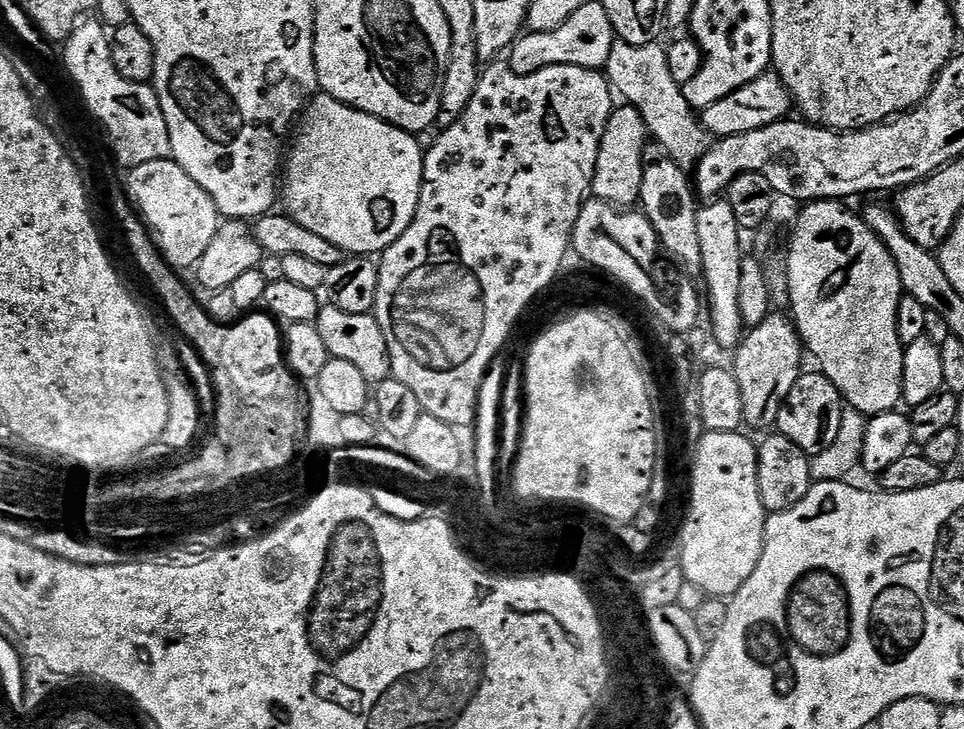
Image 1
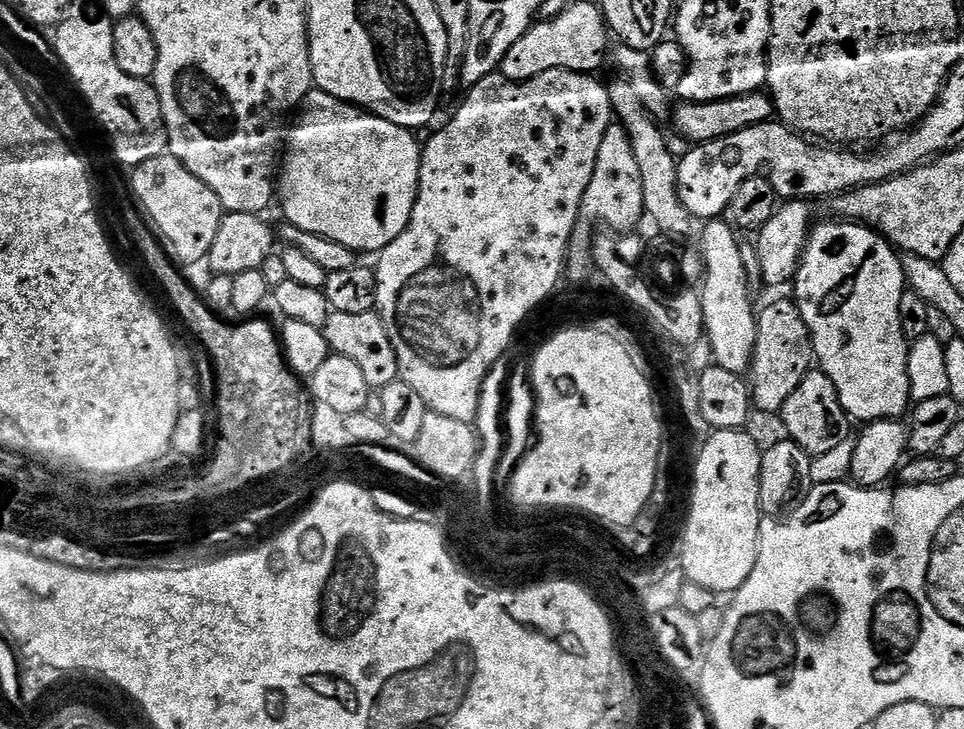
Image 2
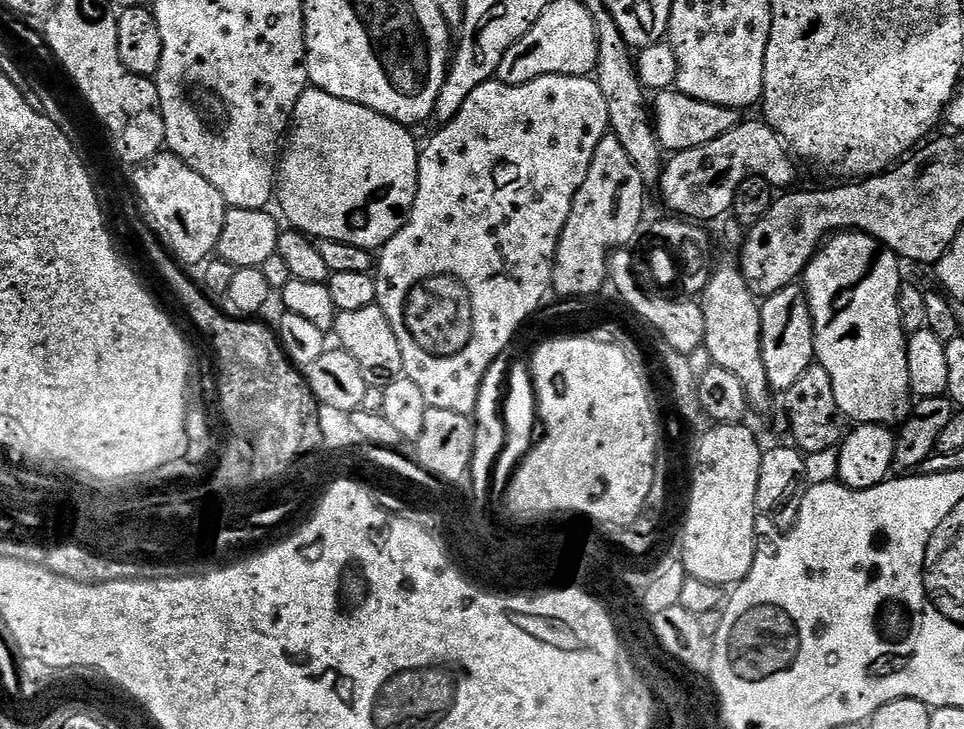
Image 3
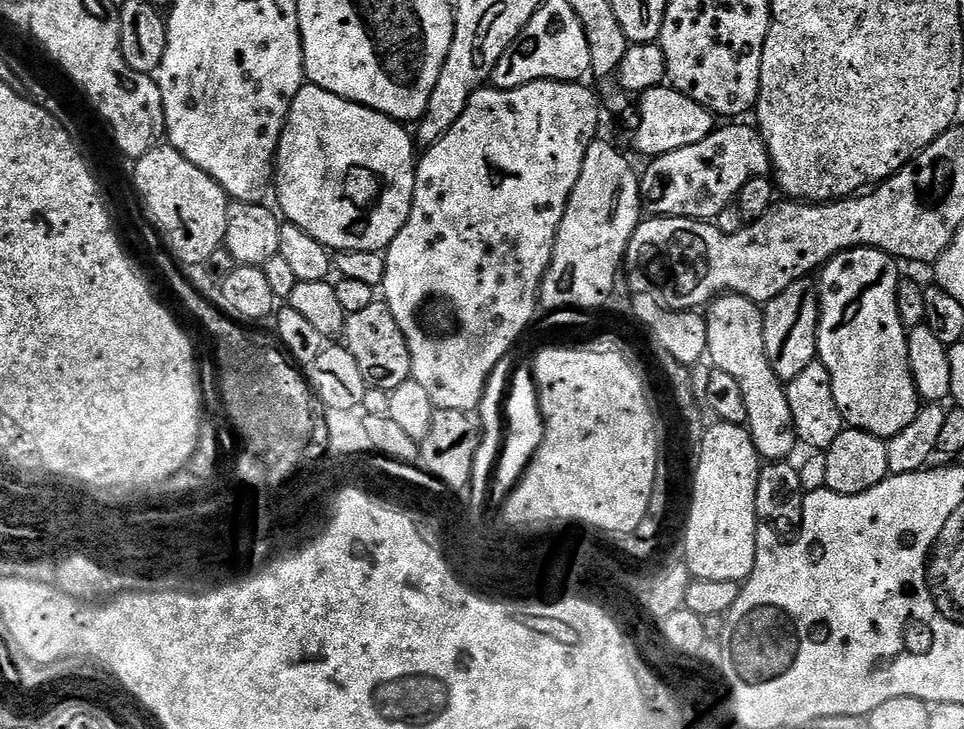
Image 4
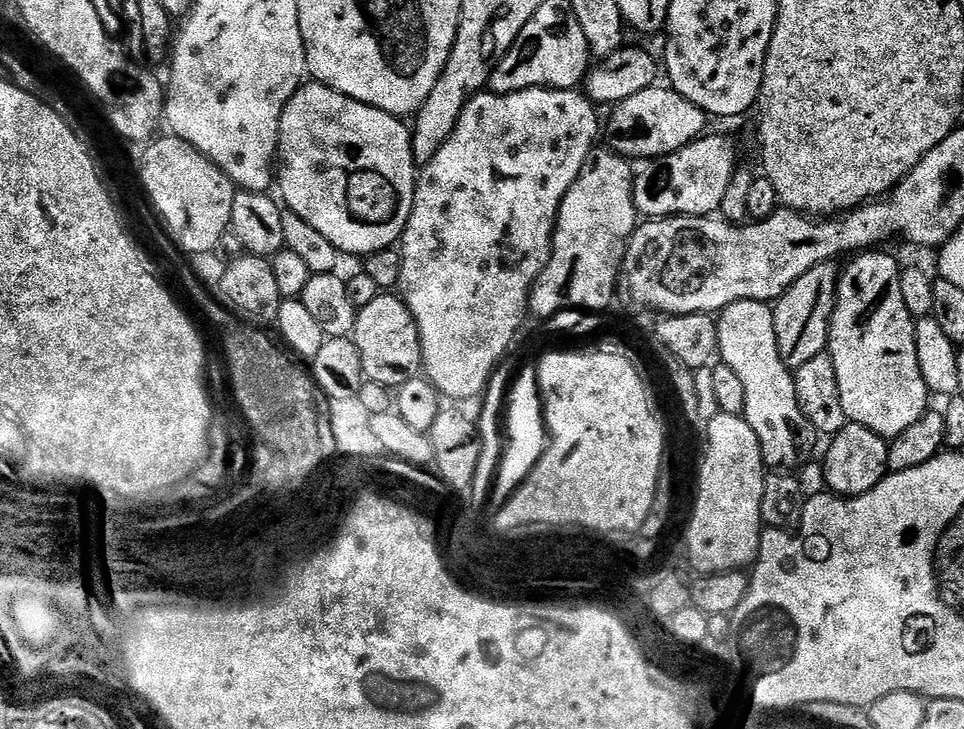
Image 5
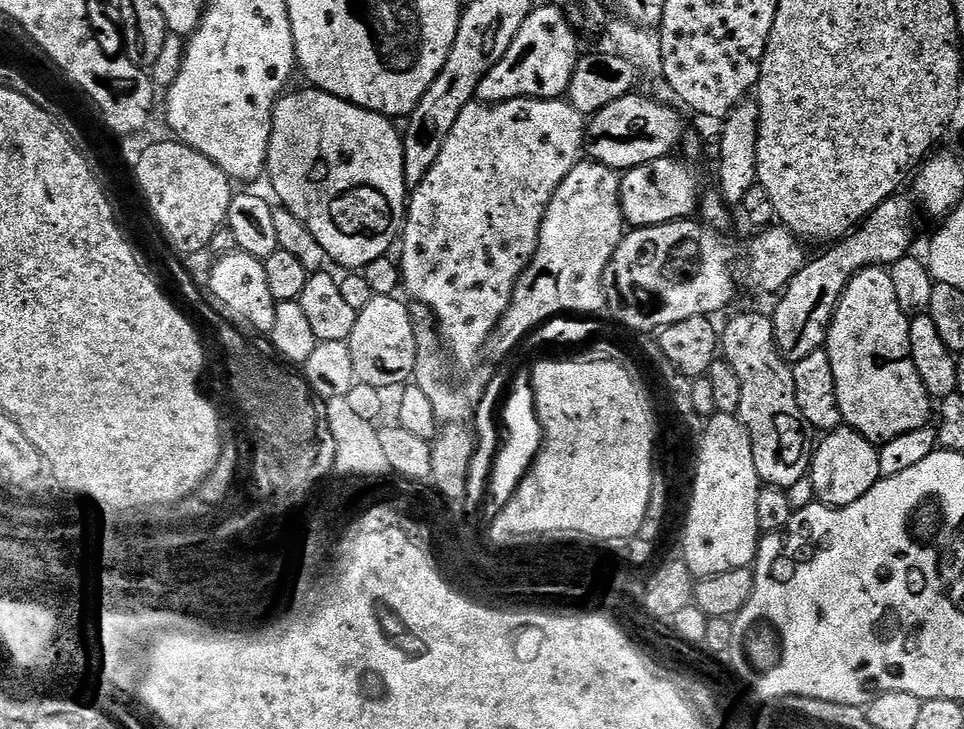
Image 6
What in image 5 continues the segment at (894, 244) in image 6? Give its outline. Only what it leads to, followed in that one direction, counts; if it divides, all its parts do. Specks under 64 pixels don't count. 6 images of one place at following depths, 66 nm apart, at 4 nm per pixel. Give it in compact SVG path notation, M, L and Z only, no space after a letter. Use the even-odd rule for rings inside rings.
M835 263L819 264L811 268L802 278L795 280L772 308L774 324L773 339L780 352L784 365L790 370L801 368L810 358L821 355L825 351L828 340L828 321L832 314L830 301L838 283L838 268Z

